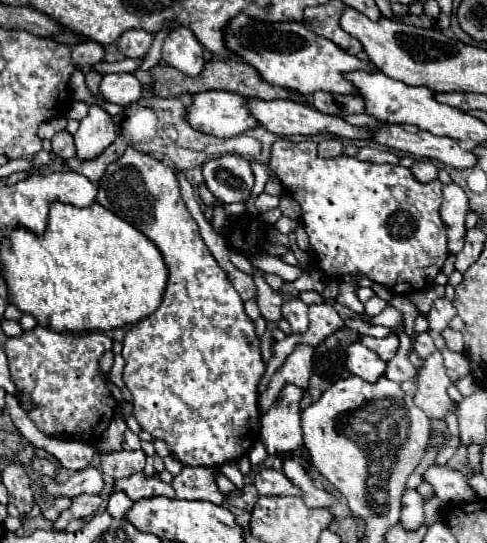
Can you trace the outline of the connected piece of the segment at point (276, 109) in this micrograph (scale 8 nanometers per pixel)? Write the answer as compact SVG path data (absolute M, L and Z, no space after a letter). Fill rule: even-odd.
M247 98L245 100L249 114L259 122L261 128L265 128L267 132L273 132L277 136L291 136L291 134L303 134L303 136L311 136L311 134L333 134L339 138L357 138L357 140L367 140L369 134L363 128L355 128L349 126L345 120L337 118L337 116L329 116L323 114L311 106L293 102L293 100L261 100L261 98Z

